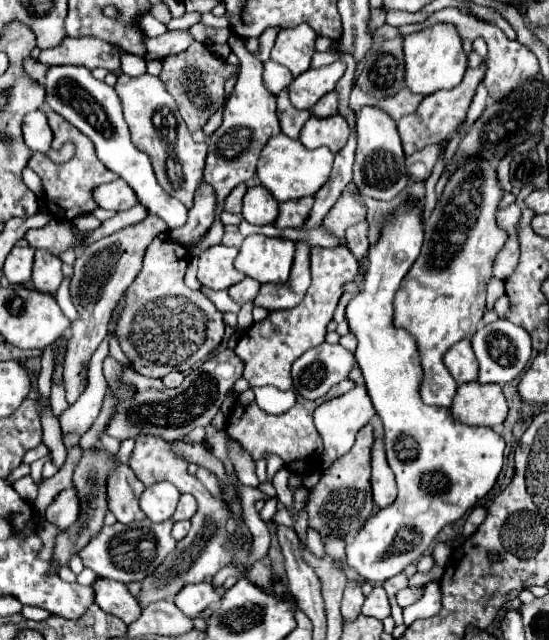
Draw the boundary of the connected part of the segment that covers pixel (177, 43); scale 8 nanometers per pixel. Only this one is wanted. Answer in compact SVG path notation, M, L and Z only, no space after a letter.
M166 32L162 36L156 38L146 38L144 46L146 46L146 54L144 60L164 60L168 56L176 56L180 52L184 52L192 42L192 36L186 32Z

